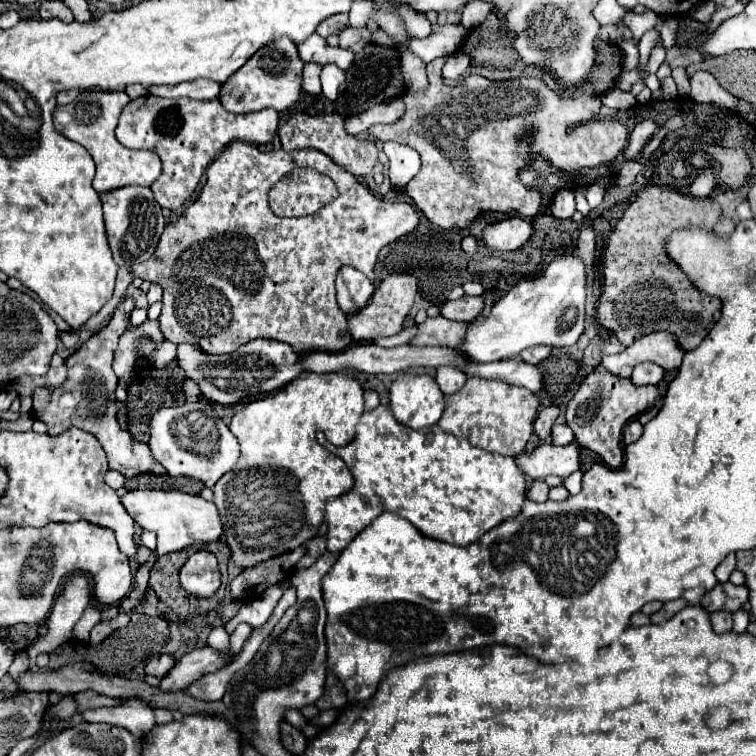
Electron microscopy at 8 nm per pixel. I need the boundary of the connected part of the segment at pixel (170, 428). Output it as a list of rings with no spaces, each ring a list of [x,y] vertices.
[[[209,401],[161,407],[149,421],[149,447],[153,457],[173,477],[187,475],[213,487],[239,459],[239,443]]]

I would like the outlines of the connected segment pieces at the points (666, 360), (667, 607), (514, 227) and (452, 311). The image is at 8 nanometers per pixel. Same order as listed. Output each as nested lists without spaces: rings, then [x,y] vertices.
[[[653,331],[645,337],[639,337],[631,347],[617,355],[607,355],[607,369],[629,377],[633,367],[641,361],[653,361],[663,369],[677,369],[683,361],[685,349],[679,345],[677,335],[669,331]]]
[[[675,599],[675,601],[667,601],[663,603],[663,607],[651,615],[651,623],[665,623],[667,619],[671,619],[677,611],[681,611],[687,605],[685,599]]]
[[[511,217],[499,223],[491,223],[483,229],[483,243],[493,251],[515,251],[529,241],[533,225],[529,219]]]
[[[461,297],[455,301],[445,301],[441,307],[441,315],[453,321],[473,321],[483,309],[481,297]]]

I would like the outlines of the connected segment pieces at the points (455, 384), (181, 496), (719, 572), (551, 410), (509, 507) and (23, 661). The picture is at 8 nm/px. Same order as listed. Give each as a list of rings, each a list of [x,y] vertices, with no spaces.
[[[447,365],[445,367],[437,367],[435,379],[437,379],[437,383],[439,383],[439,387],[441,387],[441,391],[445,395],[457,393],[467,381],[467,377],[459,369],[453,369],[453,367],[447,367]]]
[[[127,491],[121,497],[121,503],[135,523],[157,535],[157,555],[179,551],[193,543],[221,541],[223,537],[223,523],[215,503],[205,501],[199,495],[187,495],[181,491]]]
[[[729,553],[727,557],[715,569],[715,576],[719,583],[729,581],[729,577],[736,568],[736,554]]]
[[[549,405],[549,407],[545,407],[545,409],[537,415],[537,419],[535,419],[535,435],[537,435],[541,441],[545,441],[545,439],[549,437],[551,425],[555,423],[557,415],[559,415],[559,407],[557,407],[557,405]]]
[[[379,405],[379,407],[375,407],[373,411],[363,413],[363,417],[361,417],[361,421],[359,421],[359,425],[357,425],[357,435],[355,435],[355,439],[353,439],[351,443],[347,443],[345,447],[335,447],[335,445],[325,443],[325,447],[327,447],[331,453],[337,453],[337,455],[347,463],[347,467],[349,467],[349,471],[353,473],[353,479],[355,479],[351,491],[347,491],[347,493],[343,493],[343,495],[339,495],[339,497],[333,497],[333,499],[329,499],[329,501],[325,503],[323,521],[327,523],[327,551],[331,551],[331,553],[341,553],[341,551],[351,543],[351,539],[353,539],[355,535],[359,535],[375,517],[379,517],[379,515],[385,513],[385,511],[397,513],[399,517],[411,521],[411,523],[413,523],[423,535],[427,535],[427,537],[441,539],[441,541],[451,543],[451,545],[465,547],[465,545],[469,545],[469,543],[475,543],[483,533],[487,533],[487,531],[493,529],[493,527],[497,527],[501,521],[505,521],[505,519],[517,515],[517,513],[521,511],[521,505],[523,505],[525,497],[527,497],[527,491],[525,491],[525,475],[517,469],[513,457],[503,457],[503,455],[495,455],[495,453],[485,453],[483,449],[477,449],[477,447],[473,447],[469,441],[465,441],[465,437],[459,439],[459,437],[453,437],[451,433],[445,433],[439,425],[431,425],[431,427],[425,427],[425,429],[419,429],[419,431],[415,431],[415,429],[411,429],[411,427],[405,427],[405,425],[401,425],[401,423],[393,417],[393,413],[391,413],[391,409],[389,409],[387,405]]]
[[[19,651],[19,653],[15,655],[13,665],[9,667],[9,675],[11,675],[13,679],[17,679],[19,673],[23,673],[23,671],[27,671],[27,669],[29,669],[29,655],[27,655],[27,651]]]

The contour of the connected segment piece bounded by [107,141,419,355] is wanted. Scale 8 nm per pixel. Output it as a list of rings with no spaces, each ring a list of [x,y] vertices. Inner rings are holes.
[[[237,141],[211,163],[207,183],[203,185],[199,199],[185,209],[175,225],[165,227],[153,257],[145,263],[119,267],[115,293],[107,307],[115,309],[131,279],[141,277],[163,287],[163,313],[159,323],[165,339],[175,345],[191,343],[199,345],[207,353],[223,355],[233,353],[245,341],[265,337],[289,343],[299,355],[307,355],[311,351],[345,351],[351,345],[351,335],[347,329],[347,317],[339,311],[333,297],[337,269],[341,265],[353,265],[377,283],[373,277],[377,253],[383,245],[411,233],[417,223],[419,219],[413,205],[387,203],[373,197],[353,173],[345,171],[341,165],[335,165],[333,159],[317,149],[259,151],[253,145]],[[295,167],[311,167],[323,175],[329,175],[337,185],[339,197],[313,215],[277,217],[269,207],[269,191]]]

